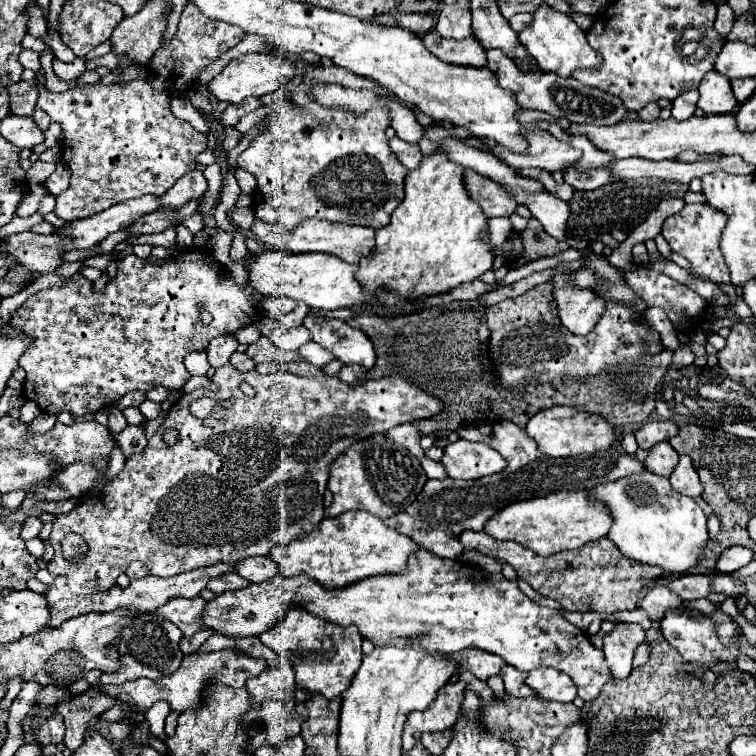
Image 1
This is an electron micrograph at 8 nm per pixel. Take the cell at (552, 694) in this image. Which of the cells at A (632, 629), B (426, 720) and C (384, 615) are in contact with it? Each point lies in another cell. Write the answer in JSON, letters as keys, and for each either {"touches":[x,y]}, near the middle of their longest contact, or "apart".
{"A":"apart","B":"apart","C":{"touches":[562,672]}}

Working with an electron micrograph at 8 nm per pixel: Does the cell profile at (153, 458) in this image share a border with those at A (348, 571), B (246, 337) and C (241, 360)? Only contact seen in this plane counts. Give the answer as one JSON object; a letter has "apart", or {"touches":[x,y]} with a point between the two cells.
{"A":{"touches":[296,538]},"B":"apart","C":{"touches":[239,370]}}

